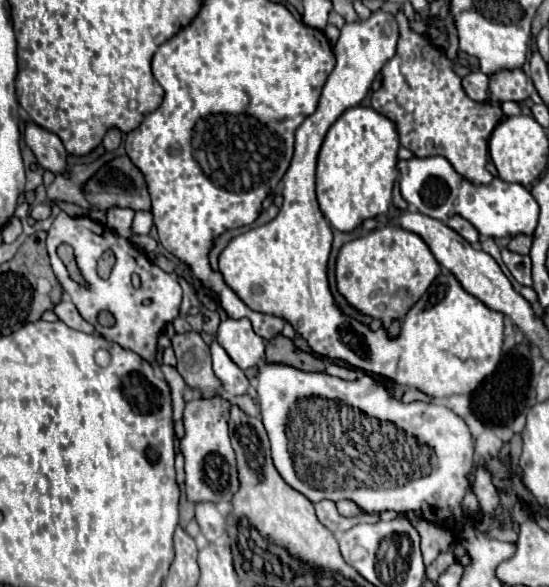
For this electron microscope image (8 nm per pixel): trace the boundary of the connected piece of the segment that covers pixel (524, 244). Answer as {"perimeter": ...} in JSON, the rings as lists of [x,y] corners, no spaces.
{"perimeter":[[[516,235],[516,237],[508,243],[508,249],[526,255],[526,253],[530,251],[530,243],[532,243],[532,239],[530,239],[528,235]]]}

